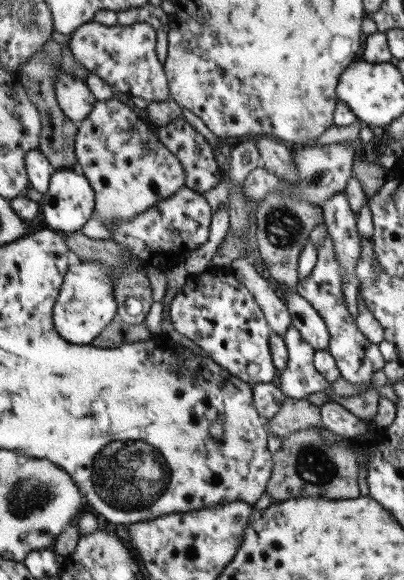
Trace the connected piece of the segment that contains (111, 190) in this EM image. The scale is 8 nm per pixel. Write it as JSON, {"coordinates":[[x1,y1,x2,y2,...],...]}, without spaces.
{"coordinates":[[118,99,96,101,89,114,77,122,74,136,76,169,94,192,93,216,109,229,114,223,130,222,133,216,151,209,157,202,170,198,184,186,184,171,177,158,159,142,157,129,149,128,130,106]]}

